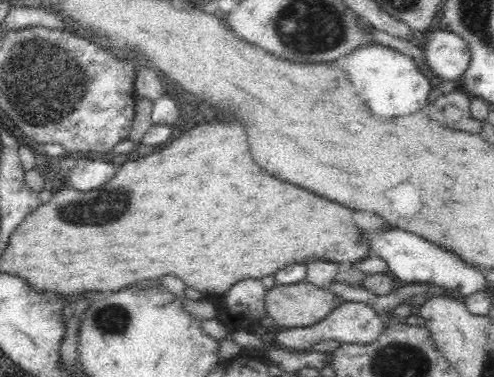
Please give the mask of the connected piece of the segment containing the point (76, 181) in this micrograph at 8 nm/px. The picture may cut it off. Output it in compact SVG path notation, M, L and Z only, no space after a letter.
M79 159L70 177L64 178L65 185L79 191L91 191L107 183L117 173L117 166L111 161Z

